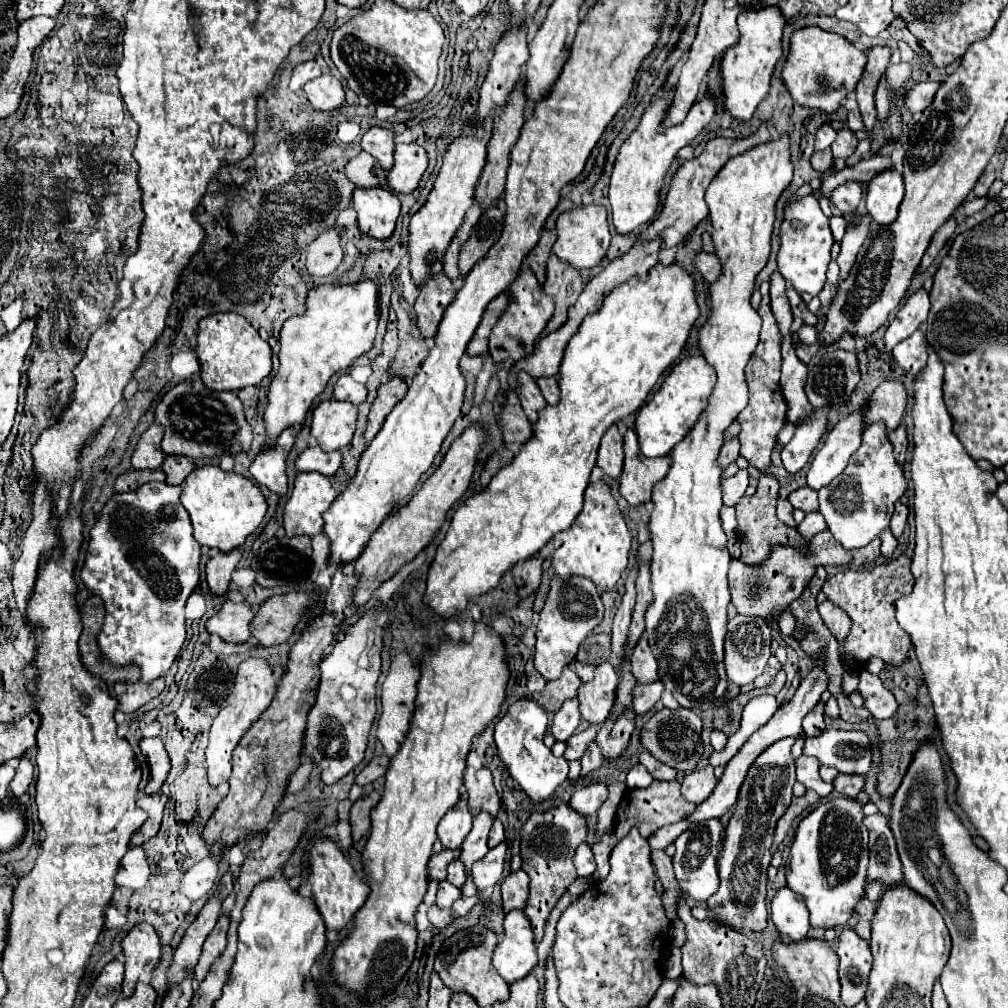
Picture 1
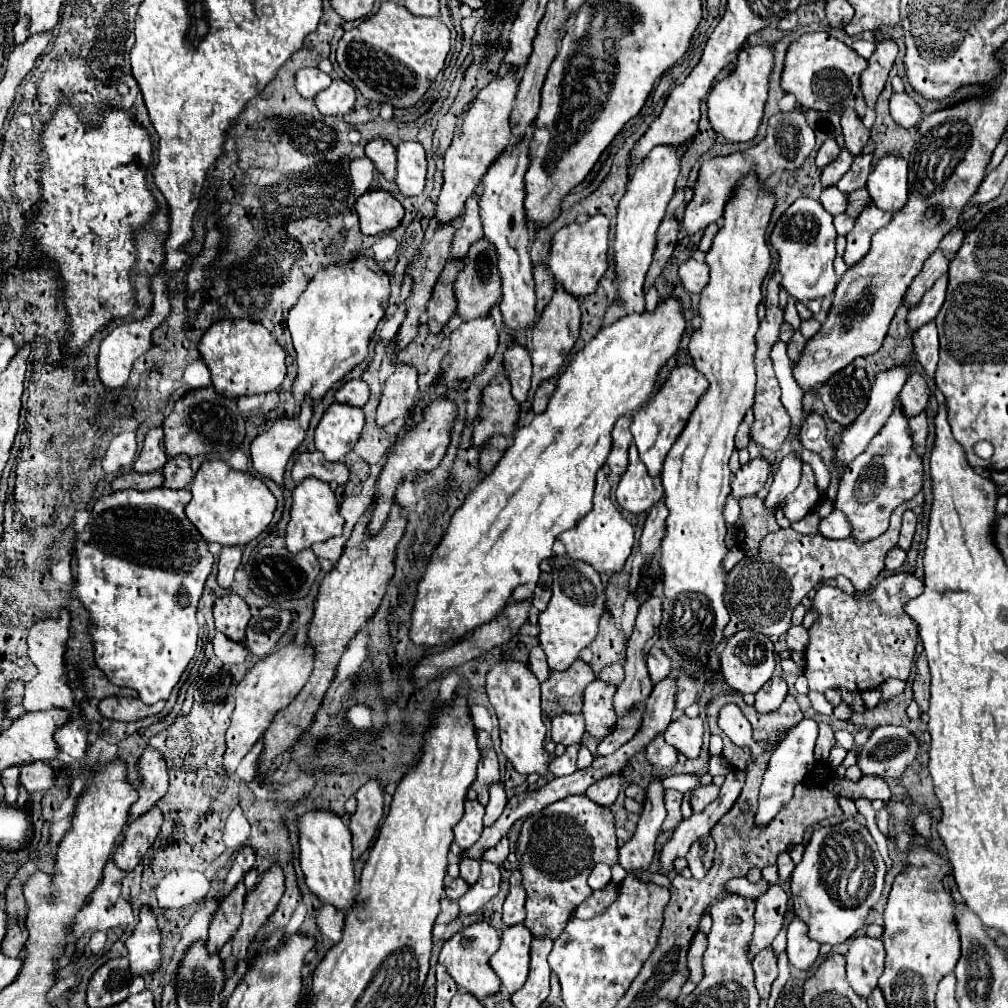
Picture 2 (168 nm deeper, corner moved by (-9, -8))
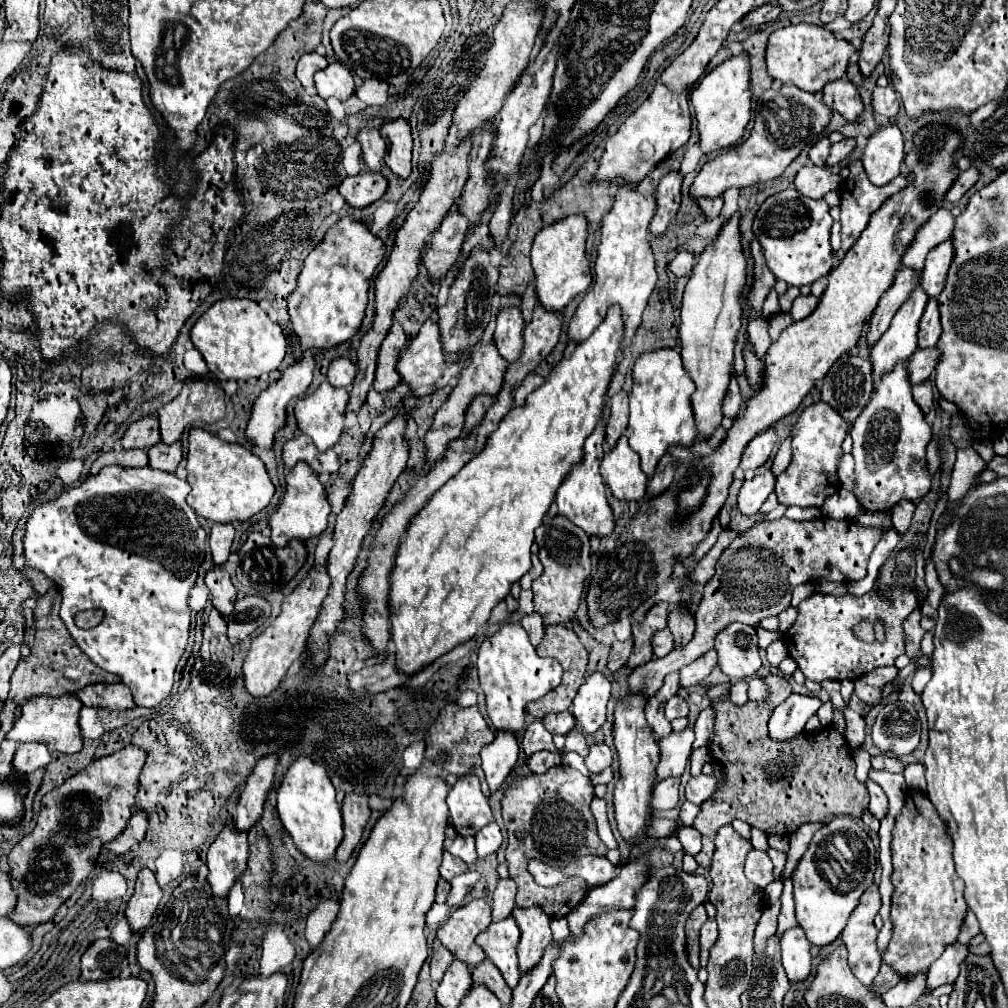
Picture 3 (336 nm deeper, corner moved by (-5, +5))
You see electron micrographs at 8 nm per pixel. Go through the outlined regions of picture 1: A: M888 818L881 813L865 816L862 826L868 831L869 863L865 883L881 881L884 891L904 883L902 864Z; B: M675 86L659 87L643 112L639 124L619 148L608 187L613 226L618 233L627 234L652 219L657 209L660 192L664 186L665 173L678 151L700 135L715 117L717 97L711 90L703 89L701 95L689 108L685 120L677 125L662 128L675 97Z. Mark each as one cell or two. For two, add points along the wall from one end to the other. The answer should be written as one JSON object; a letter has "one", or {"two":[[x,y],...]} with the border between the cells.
{"A":"one","B":"one"}

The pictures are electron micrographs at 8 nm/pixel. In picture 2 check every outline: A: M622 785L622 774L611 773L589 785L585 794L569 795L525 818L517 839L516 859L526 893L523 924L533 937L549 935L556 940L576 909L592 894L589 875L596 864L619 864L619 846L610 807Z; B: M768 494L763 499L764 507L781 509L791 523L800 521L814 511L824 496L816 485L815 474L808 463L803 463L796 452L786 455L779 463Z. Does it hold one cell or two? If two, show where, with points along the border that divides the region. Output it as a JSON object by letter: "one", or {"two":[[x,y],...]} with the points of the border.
{"A":{"two":[[584,794],[596,803],[609,808]]},"B":{"two":[[803,463],[800,466],[800,476],[796,488],[779,507]]}}

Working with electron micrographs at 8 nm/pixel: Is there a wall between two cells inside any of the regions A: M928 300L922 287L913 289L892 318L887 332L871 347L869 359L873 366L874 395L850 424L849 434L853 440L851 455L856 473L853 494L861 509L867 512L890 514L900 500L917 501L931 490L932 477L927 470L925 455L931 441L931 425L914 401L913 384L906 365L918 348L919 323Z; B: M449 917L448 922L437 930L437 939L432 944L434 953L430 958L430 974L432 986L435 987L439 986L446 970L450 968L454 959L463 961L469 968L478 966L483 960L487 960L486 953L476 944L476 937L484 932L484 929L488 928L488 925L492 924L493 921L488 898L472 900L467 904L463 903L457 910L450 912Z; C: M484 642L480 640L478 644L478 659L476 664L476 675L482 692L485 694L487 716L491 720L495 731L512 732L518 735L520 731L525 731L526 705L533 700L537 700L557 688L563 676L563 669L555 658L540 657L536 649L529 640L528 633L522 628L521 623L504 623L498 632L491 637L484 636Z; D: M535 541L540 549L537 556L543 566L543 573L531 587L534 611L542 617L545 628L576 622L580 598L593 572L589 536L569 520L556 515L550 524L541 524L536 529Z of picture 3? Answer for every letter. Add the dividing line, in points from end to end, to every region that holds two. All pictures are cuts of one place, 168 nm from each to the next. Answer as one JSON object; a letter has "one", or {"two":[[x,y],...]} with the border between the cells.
{"A":{"two":[[905,364],[899,362],[880,379],[875,388]]},"B":{"two":[[437,938],[445,948],[455,958]]},"C":"one","D":"one"}

